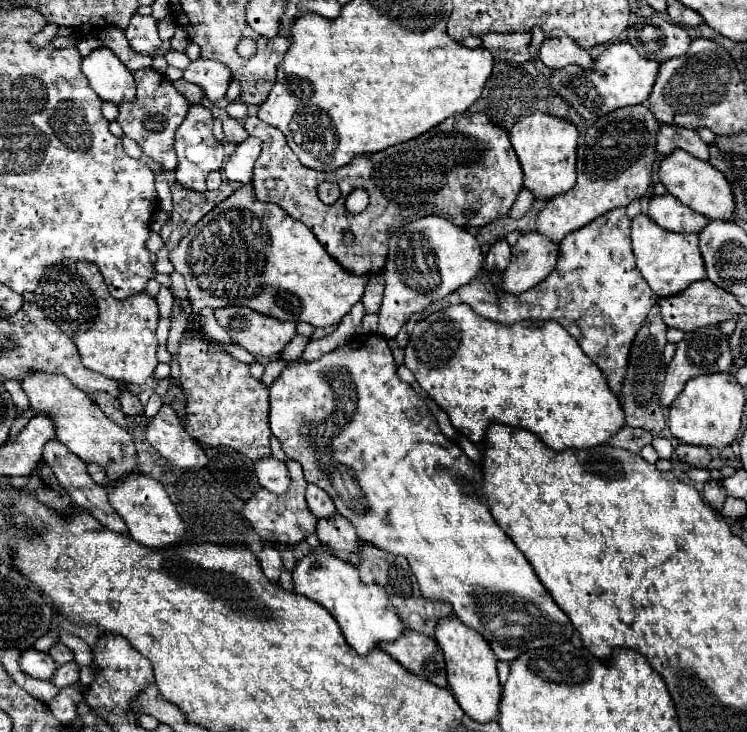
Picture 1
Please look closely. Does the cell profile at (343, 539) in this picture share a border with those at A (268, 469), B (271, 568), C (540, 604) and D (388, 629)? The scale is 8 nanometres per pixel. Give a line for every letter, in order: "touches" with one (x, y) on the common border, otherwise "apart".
A: apart
B: apart
C: touches (350, 523)
D: touches (331, 551)

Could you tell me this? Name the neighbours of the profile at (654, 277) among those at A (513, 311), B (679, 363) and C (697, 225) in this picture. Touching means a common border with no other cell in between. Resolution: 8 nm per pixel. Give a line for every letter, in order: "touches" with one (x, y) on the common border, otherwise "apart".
A: touches (637, 265)
B: apart
C: touches (667, 229)

